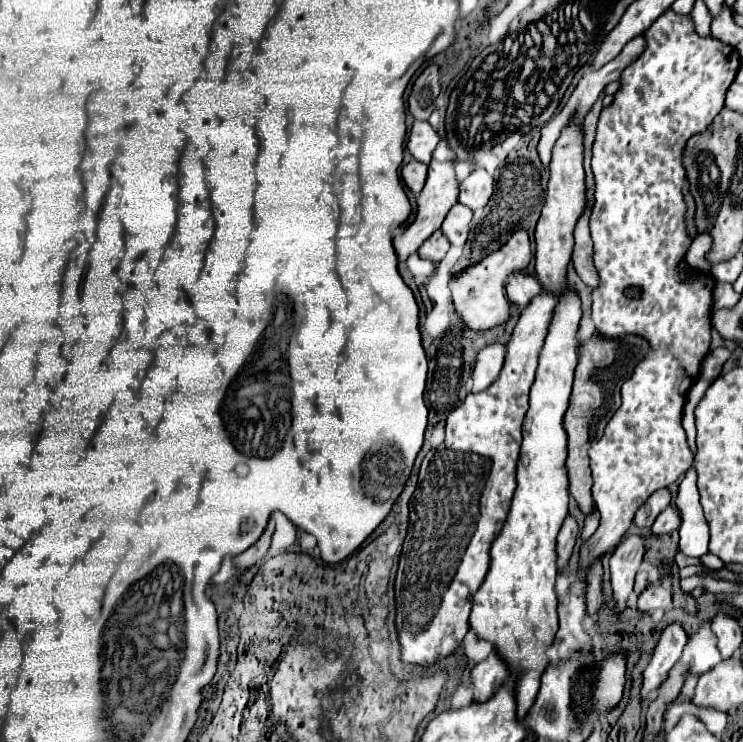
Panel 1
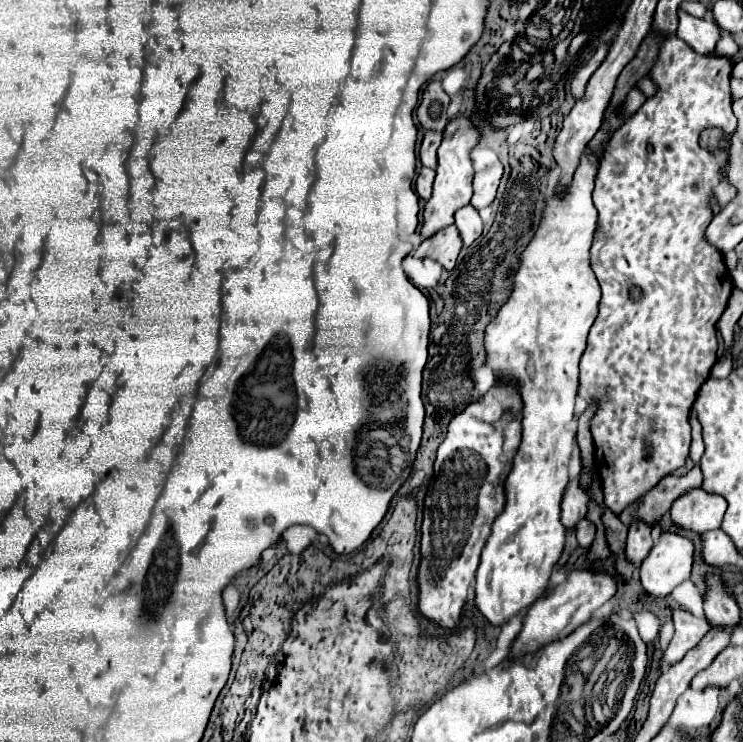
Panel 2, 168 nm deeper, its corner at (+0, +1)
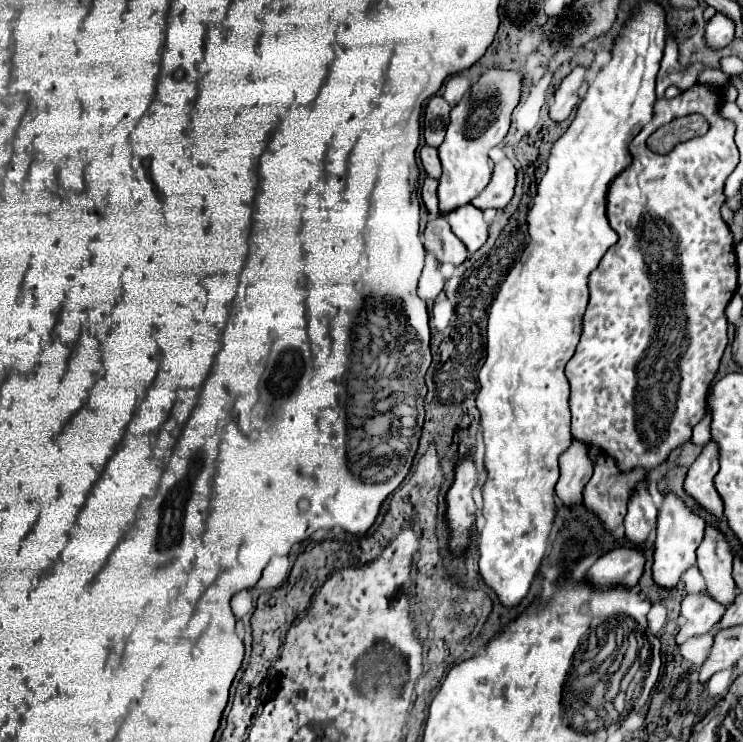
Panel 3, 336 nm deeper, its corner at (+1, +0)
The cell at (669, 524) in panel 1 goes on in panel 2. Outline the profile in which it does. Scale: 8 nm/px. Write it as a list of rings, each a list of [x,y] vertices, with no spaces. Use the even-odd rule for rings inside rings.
[[[691,489],[673,503],[669,515],[675,527],[703,533],[721,525],[725,509],[727,501],[723,497],[705,493],[703,489]]]

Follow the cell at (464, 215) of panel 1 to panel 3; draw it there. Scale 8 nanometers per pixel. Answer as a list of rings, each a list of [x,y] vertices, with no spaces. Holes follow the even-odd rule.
[[[464,204],[448,214],[452,232],[464,242],[468,252],[480,250],[488,240],[488,224],[484,222],[482,210],[472,204]]]

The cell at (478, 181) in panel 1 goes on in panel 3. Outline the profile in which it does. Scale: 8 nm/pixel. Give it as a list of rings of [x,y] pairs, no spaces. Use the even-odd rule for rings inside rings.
[[[502,160],[494,166],[494,174],[492,174],[486,190],[482,190],[472,200],[472,204],[480,210],[504,208],[512,200],[514,188],[516,188],[516,168],[510,160]]]

